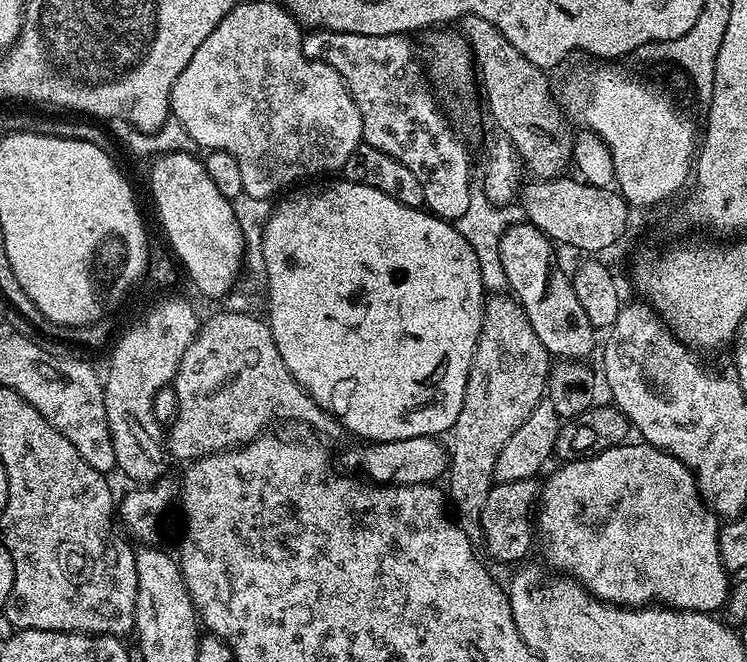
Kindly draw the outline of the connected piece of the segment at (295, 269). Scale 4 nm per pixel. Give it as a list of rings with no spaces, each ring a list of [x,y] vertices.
[[[343,178],[336,179],[333,184],[324,184],[321,188],[304,186],[296,190],[301,192],[293,191],[288,194],[293,196],[285,195],[279,201],[281,204],[277,203],[273,207],[264,227],[262,254],[266,262],[263,275],[266,292],[268,288],[266,323],[272,332],[274,346],[278,346],[278,354],[282,354],[286,370],[290,370],[290,374],[307,392],[308,397],[322,411],[333,416],[345,433],[353,432],[354,435],[361,436],[361,441],[409,440],[419,436],[439,437],[440,432],[451,433],[458,418],[458,410],[462,410],[468,371],[474,362],[474,352],[484,321],[486,289],[478,257],[470,243],[462,238],[455,223],[433,216],[424,208],[402,206],[402,202],[394,202],[390,194],[382,194],[382,190],[374,190],[374,186],[362,186]]]

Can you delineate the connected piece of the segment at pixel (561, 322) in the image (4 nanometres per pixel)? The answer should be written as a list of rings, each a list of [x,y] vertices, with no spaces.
[[[516,222],[509,226],[500,242],[507,287],[524,308],[526,318],[530,318],[530,326],[534,326],[534,334],[538,334],[538,342],[546,346],[549,357],[584,362],[589,359],[587,356],[591,354],[592,347],[595,344],[597,347],[598,332],[592,327],[590,318],[586,318],[578,302],[578,294],[574,294],[569,273],[556,268],[552,261],[552,248],[553,241],[532,224]]]

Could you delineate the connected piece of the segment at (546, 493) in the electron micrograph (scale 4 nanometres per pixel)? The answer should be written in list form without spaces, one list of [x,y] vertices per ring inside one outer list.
[[[625,442],[610,450],[602,450],[597,456],[583,456],[581,460],[567,461],[548,481],[543,481],[538,497],[538,540],[544,543],[544,556],[561,573],[580,581],[598,600],[618,604],[626,608],[637,606],[667,606],[687,612],[716,614],[727,605],[730,595],[730,573],[725,570],[718,550],[718,534],[721,521],[705,504],[696,484],[696,475],[678,458],[643,442]]]

